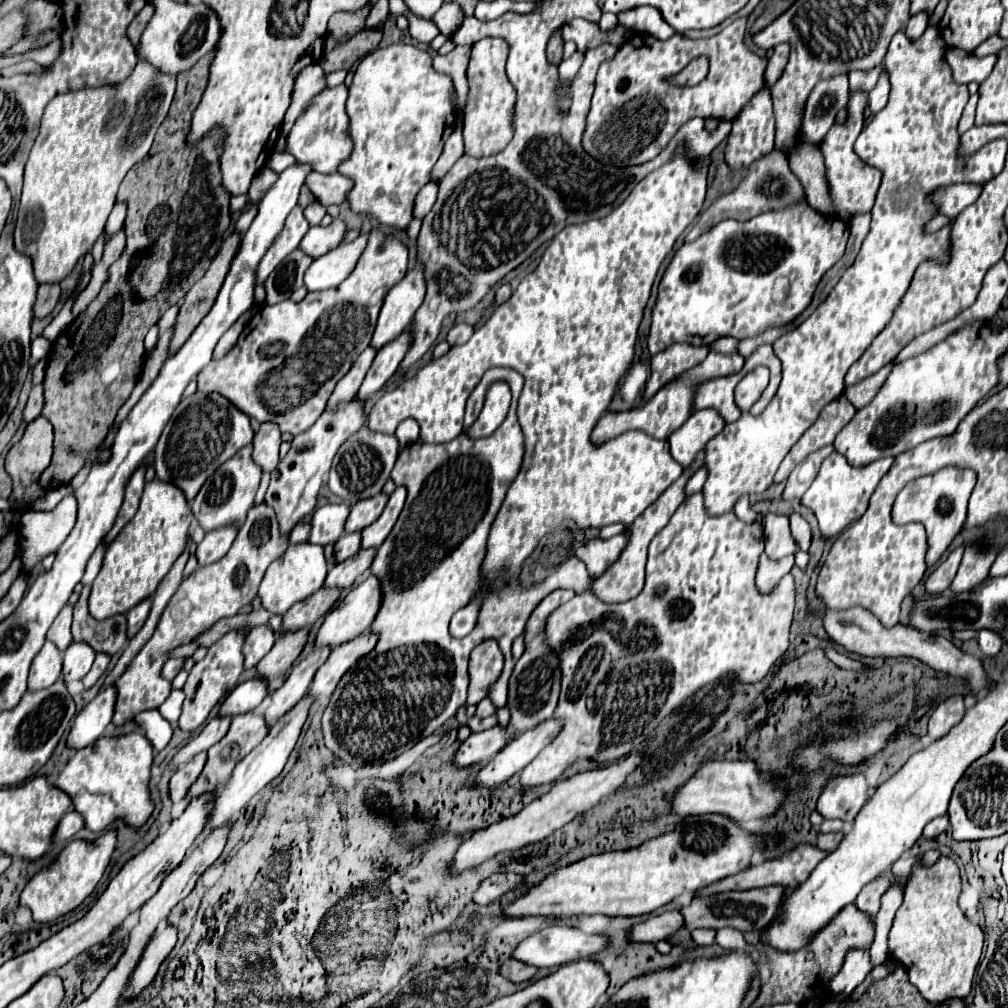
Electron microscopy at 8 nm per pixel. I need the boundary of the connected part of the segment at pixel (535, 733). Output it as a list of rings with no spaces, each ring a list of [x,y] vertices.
[[[551,717],[549,721],[543,721],[541,725],[535,725],[533,729],[527,729],[525,733],[517,735],[515,741],[511,741],[505,749],[501,749],[493,761],[489,761],[479,773],[477,773],[477,787],[495,787],[515,773],[519,773],[525,765],[529,765],[561,731],[561,721],[557,717]]]

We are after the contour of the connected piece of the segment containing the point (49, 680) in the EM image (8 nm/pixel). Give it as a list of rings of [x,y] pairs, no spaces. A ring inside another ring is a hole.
[[[45,641],[43,649],[33,659],[33,669],[29,671],[29,681],[27,681],[29,691],[45,689],[61,677],[61,667],[63,667],[61,657],[63,657],[61,651],[55,649],[51,641]]]

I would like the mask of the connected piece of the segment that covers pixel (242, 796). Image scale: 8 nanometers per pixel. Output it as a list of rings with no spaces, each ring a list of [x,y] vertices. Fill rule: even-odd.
[[[305,693],[305,697],[289,713],[285,713],[285,717],[281,717],[271,727],[269,735],[243,761],[237,763],[237,767],[233,769],[233,775],[231,775],[229,783],[217,795],[217,803],[215,803],[215,809],[213,809],[213,817],[209,819],[209,825],[205,827],[205,831],[201,833],[199,839],[203,839],[203,835],[207,835],[211,829],[217,829],[217,827],[225,825],[227,821],[235,821],[237,815],[239,815],[239,811],[251,801],[251,797],[255,793],[259,793],[265,785],[269,785],[283,771],[283,767],[285,767],[285,763],[287,763],[287,759],[289,759],[289,755],[291,755],[291,751],[293,751],[299,735],[301,735],[301,729],[303,729],[307,717],[309,717],[309,709],[311,709],[313,701],[315,699],[309,697],[309,693]]]

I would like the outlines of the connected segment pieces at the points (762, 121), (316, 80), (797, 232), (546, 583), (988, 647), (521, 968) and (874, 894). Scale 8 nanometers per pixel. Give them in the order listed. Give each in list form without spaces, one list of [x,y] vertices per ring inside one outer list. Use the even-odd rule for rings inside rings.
[[[765,87],[733,119],[733,129],[729,133],[729,141],[727,141],[727,147],[725,147],[727,165],[731,169],[747,169],[755,159],[759,159],[759,157],[767,155],[769,151],[773,151],[773,137],[775,137],[775,117],[773,117],[769,87]]]
[[[309,65],[307,69],[303,69],[303,73],[297,77],[295,83],[295,91],[293,91],[293,101],[287,109],[285,121],[281,125],[281,135],[287,137],[295,119],[311,105],[311,99],[315,97],[315,93],[327,89],[325,83],[325,73],[321,71],[321,65]]]
[[[799,201],[793,205],[787,205],[783,209],[777,211],[769,211],[769,213],[761,213],[749,221],[739,221],[727,219],[715,225],[711,230],[703,233],[693,243],[685,243],[671,259],[661,283],[659,283],[659,293],[657,293],[657,303],[653,307],[653,321],[651,321],[651,331],[649,331],[649,351],[651,355],[663,351],[665,347],[673,345],[673,343],[691,343],[691,345],[705,345],[709,347],[713,341],[717,341],[719,337],[735,337],[735,339],[743,339],[743,337],[753,337],[757,333],[761,333],[767,327],[775,327],[775,325],[785,325],[789,321],[793,321],[809,303],[811,297],[817,289],[817,283],[821,281],[821,277],[843,257],[845,253],[845,243],[849,237],[849,227],[843,219],[839,217],[831,217],[831,215],[821,215],[815,209],[811,209],[807,205],[807,201]]]
[[[491,367],[485,371],[467,399],[465,427],[471,427],[479,417],[487,387],[495,379],[505,379],[509,383],[513,401],[507,419],[493,435],[475,441],[463,433],[443,445],[413,443],[401,449],[393,467],[391,479],[395,485],[407,487],[407,503],[393,531],[377,549],[371,565],[371,573],[381,579],[383,587],[383,603],[371,625],[371,629],[379,633],[379,643],[371,655],[361,659],[361,665],[343,675],[333,693],[333,701],[323,713],[325,745],[341,757],[343,763],[367,765],[395,759],[451,719],[467,699],[469,653],[473,645],[479,645],[483,639],[497,639],[505,655],[503,673],[489,693],[495,707],[503,707],[507,703],[507,683],[515,667],[511,643],[523,633],[529,615],[551,591],[573,589],[581,593],[591,585],[597,599],[605,603],[623,603],[637,597],[643,589],[649,541],[667,525],[675,509],[683,503],[685,485],[691,475],[705,465],[705,453],[701,451],[693,465],[683,469],[681,477],[669,485],[641,517],[637,517],[627,529],[629,545],[603,577],[593,581],[585,565],[577,557],[571,557],[541,583],[523,587],[515,575],[505,587],[493,589],[483,573],[487,537],[505,493],[519,473],[525,453],[523,431],[515,415],[523,377],[515,369]],[[475,597],[481,599],[475,629],[463,639],[451,637],[449,621],[453,613],[469,605]]]
[[[981,629],[977,639],[979,639],[979,649],[985,657],[995,657],[999,653],[1001,645],[1003,645],[1003,639],[997,633],[989,631],[989,629]]]
[[[507,959],[505,963],[501,963],[501,967],[499,967],[499,973],[501,973],[503,977],[507,977],[509,981],[521,983],[521,981],[529,981],[529,979],[531,979],[531,977],[537,973],[537,969],[535,969],[535,967],[521,965],[521,963],[513,961],[513,959]]]
[[[887,871],[885,875],[877,877],[877,881],[871,881],[869,885],[865,885],[865,889],[861,889],[861,893],[857,895],[857,901],[855,901],[857,903],[857,909],[861,909],[865,915],[869,915],[875,921],[875,915],[877,915],[877,911],[881,907],[883,893],[891,885],[905,885],[907,879],[909,879],[909,875],[901,879],[901,877],[893,875],[891,871]]]

